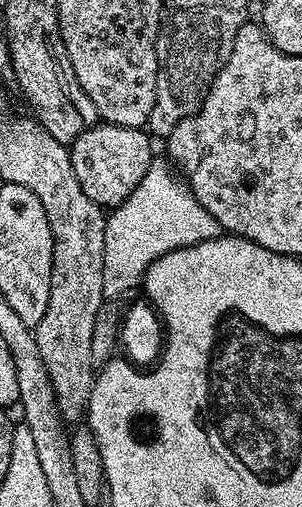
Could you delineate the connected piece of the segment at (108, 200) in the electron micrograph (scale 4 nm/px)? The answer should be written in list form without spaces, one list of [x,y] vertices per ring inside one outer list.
[[[100,121],[93,128],[81,132],[81,136],[77,136],[77,140],[71,143],[69,149],[73,172],[77,172],[81,192],[85,192],[85,196],[89,196],[93,204],[104,208],[119,206],[134,192],[137,184],[141,184],[153,161],[152,139],[143,133],[142,129],[134,130]]]

